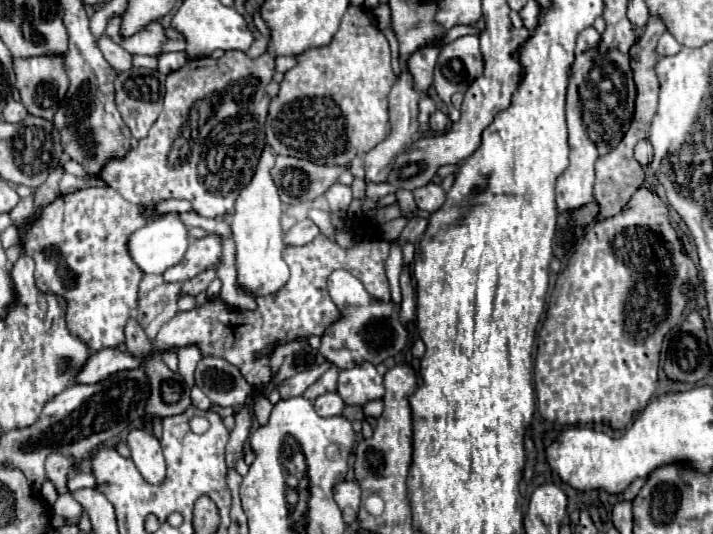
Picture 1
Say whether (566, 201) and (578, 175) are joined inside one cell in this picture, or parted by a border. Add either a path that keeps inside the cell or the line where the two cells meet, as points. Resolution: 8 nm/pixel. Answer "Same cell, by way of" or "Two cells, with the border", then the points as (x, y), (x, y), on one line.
Same cell, by way of (577, 190)

